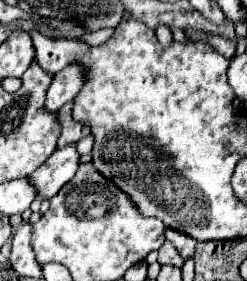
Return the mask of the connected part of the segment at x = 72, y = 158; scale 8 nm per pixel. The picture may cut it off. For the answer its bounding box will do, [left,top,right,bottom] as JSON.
[30,143,80,197]

